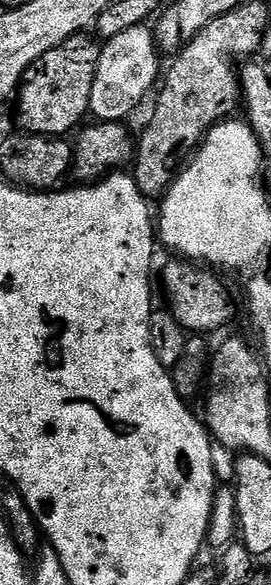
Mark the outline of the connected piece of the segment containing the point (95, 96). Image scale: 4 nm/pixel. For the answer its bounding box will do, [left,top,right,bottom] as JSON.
[89,26,162,121]

